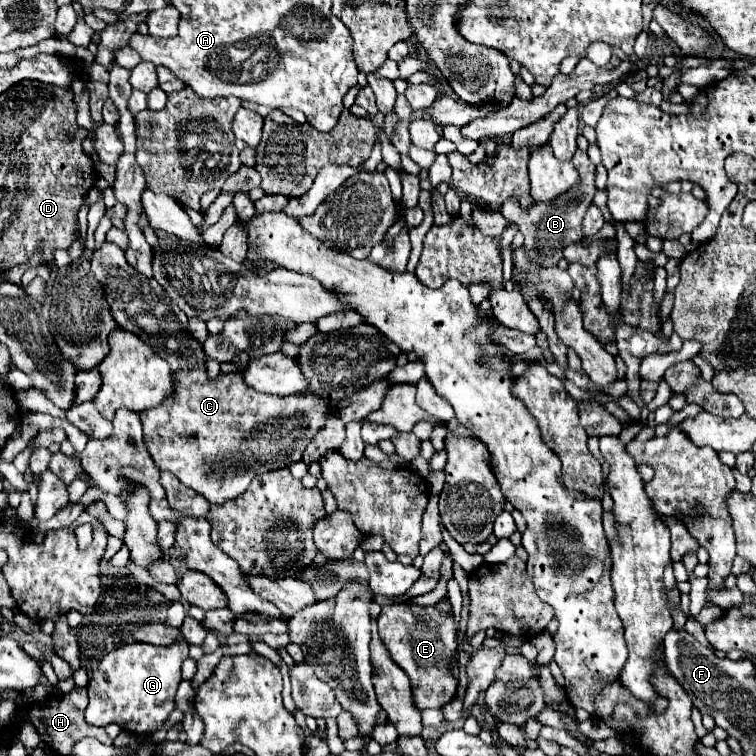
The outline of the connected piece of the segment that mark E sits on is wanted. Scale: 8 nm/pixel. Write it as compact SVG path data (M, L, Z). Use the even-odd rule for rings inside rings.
M412 599L382 607L378 633L396 665L404 669L412 683L412 701L422 711L426 707L444 707L456 695L458 679L452 673L456 653L454 611L440 611L438 605L418 605Z

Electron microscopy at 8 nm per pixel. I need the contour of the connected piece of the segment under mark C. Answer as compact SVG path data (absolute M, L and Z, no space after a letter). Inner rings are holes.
M202 367L174 373L174 389L172 395L164 399L164 405L146 409L140 413L144 425L144 441L158 469L170 471L176 475L186 487L200 493L210 503L224 503L236 499L246 491L250 481L268 469L286 467L282 455L282 443L290 443L292 439L310 441L312 435L324 425L324 417L330 409L322 399L310 395L266 395L258 393L252 387L244 385L236 373L218 375L216 379L208 379Z

